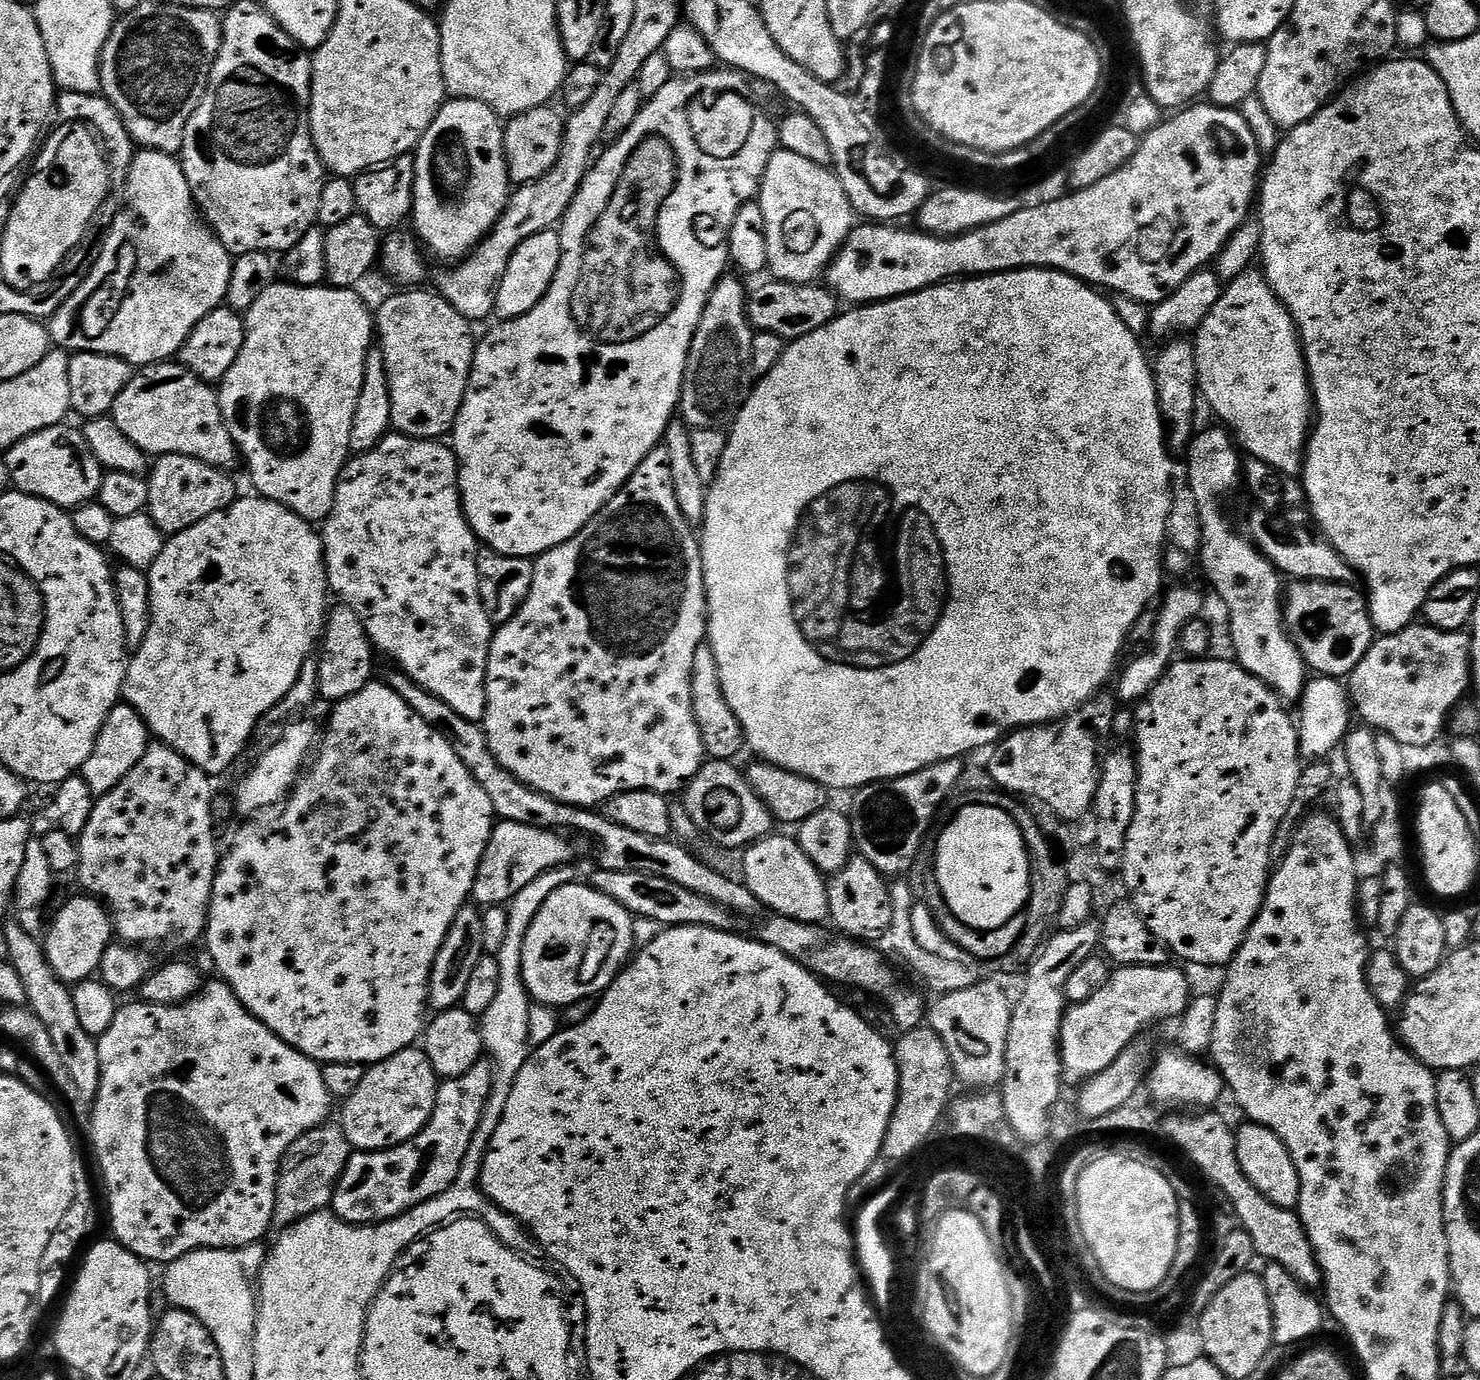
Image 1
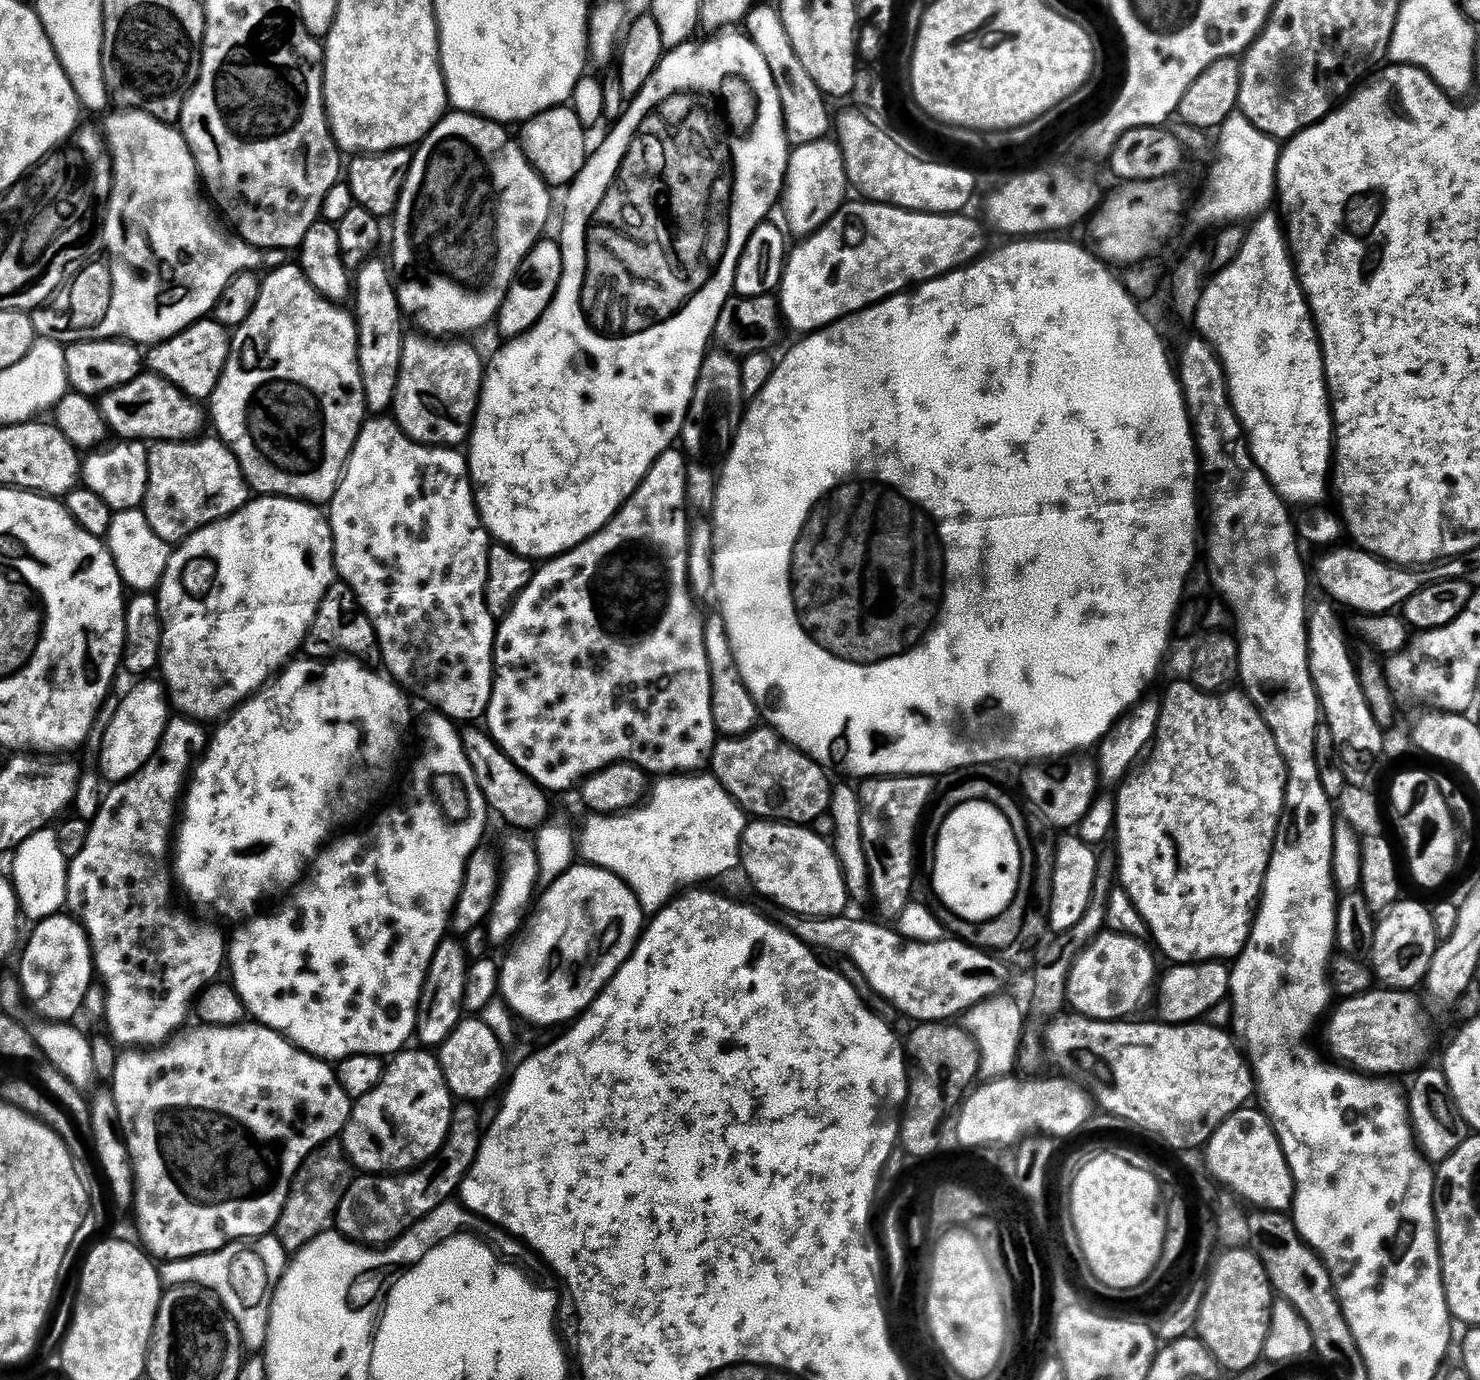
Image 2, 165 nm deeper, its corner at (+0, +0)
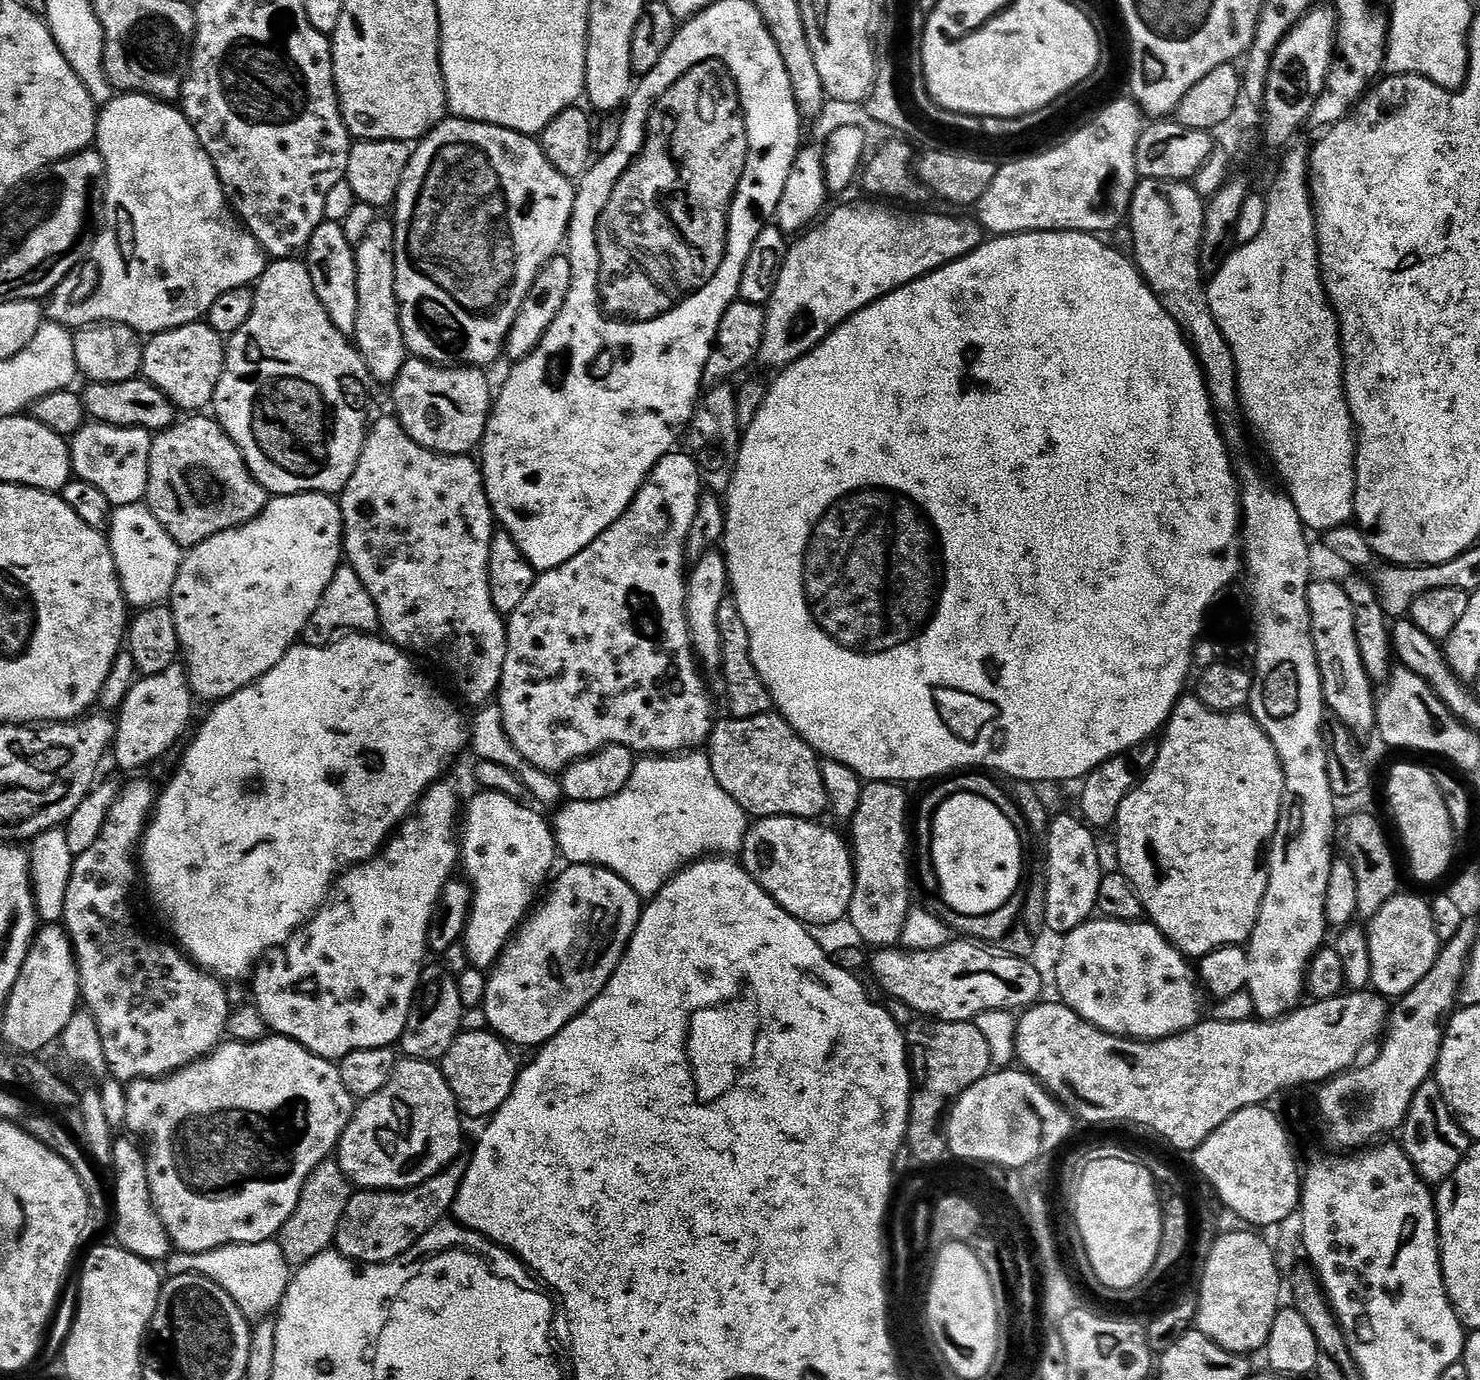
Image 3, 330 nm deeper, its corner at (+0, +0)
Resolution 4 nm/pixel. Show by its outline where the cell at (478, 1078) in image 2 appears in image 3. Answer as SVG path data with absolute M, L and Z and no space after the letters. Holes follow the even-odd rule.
M491 1030L461 1031L450 1050L446 1050L438 1067L465 1117L473 1116L483 1121L495 1114L506 1098L510 1098L510 1090L516 1085L518 1075L518 1063L511 1051L513 1049Z

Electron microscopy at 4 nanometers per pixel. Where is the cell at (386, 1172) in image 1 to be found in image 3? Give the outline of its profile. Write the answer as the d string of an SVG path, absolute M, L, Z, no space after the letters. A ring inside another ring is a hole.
M457 1162L413 1188L353 1191L346 1214L338 1222L335 1251L357 1264L385 1264L406 1254L451 1213L467 1169L467 1163Z

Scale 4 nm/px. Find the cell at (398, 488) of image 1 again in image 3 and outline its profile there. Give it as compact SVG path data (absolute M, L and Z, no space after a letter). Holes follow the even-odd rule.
M395 415L380 416L371 421L364 438L364 449L358 458L358 466L350 478L350 482L338 500L340 512L344 516L344 550L343 555L347 563L356 571L358 578L362 578L362 586L374 598L374 606L378 610L378 618L383 635L397 648L409 653L425 652L433 656L438 663L444 664L446 671L452 675L456 688L475 706L487 705L497 695L502 678L502 670L506 662L508 649L508 630L505 617L494 610L490 598L490 582L488 581L488 563L490 562L490 546L494 531L494 517L488 495L484 489L484 474L481 465L471 455L441 456L439 452L432 452L414 442L406 434Z

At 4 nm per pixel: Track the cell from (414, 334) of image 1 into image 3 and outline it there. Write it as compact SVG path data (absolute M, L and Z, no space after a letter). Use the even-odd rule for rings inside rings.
M409 358L402 366L396 383L391 385L390 392L392 392L393 402L396 403L396 409L394 409L396 419L400 421L400 425L406 430L409 438L421 444L423 448L428 448L432 452L439 452L441 456L466 456L475 453L479 449L484 438L484 431L488 425L488 414L492 411L492 400L494 398L490 392L490 388L487 386L485 373L481 369L467 366L463 368L442 368L435 364L430 364L426 360Z

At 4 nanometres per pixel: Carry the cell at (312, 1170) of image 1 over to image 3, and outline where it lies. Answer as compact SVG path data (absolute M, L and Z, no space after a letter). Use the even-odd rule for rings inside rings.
M332 1158L323 1160L310 1174L310 1178L306 1178L298 1206L294 1206L294 1214L290 1214L290 1218L281 1226L278 1237L280 1249L289 1265L299 1266L310 1262L335 1245L338 1222L342 1222L342 1214L346 1214L346 1206L353 1191L348 1176Z

